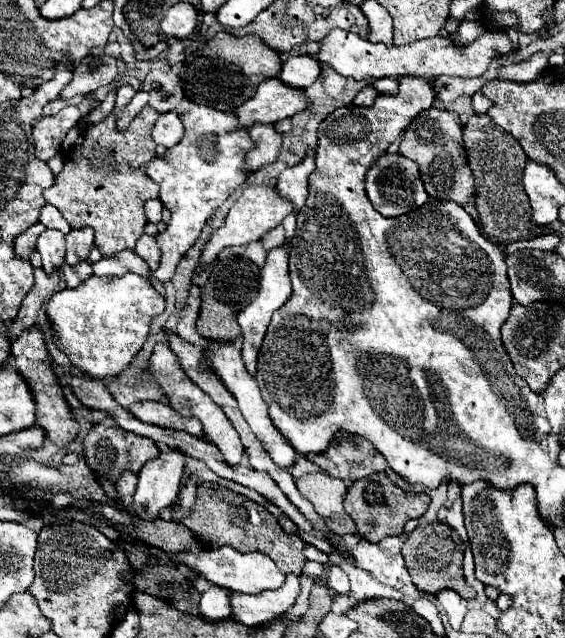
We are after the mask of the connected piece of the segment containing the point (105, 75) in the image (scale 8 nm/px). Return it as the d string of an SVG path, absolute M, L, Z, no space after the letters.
M89 55L79 67L73 69L73 79L59 97L69 99L73 95L87 95L103 85L109 85L119 73L117 63L119 61L109 55Z

